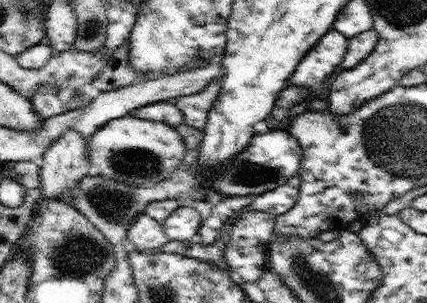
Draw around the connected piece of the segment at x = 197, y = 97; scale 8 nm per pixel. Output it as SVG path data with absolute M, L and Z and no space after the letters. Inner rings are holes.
M213 81L207 84L203 91L171 99L171 102L177 106L178 110L183 112L185 124L199 130L205 128L211 105L213 105L217 93L221 91L221 85L220 81Z

